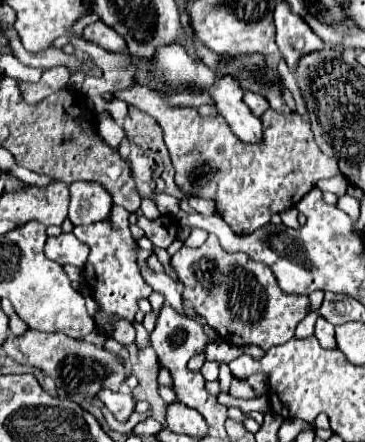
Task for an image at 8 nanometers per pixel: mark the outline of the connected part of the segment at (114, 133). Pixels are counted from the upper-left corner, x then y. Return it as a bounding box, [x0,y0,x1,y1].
[96,112,126,150]

